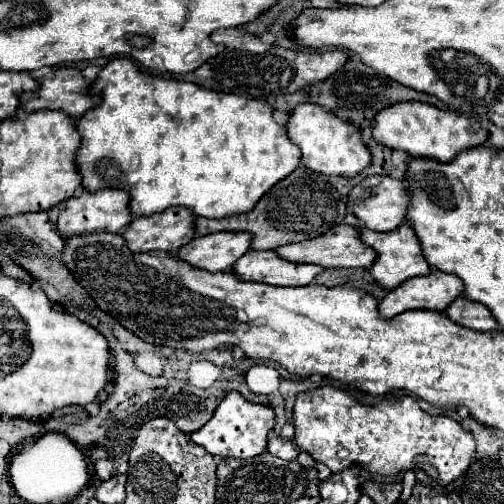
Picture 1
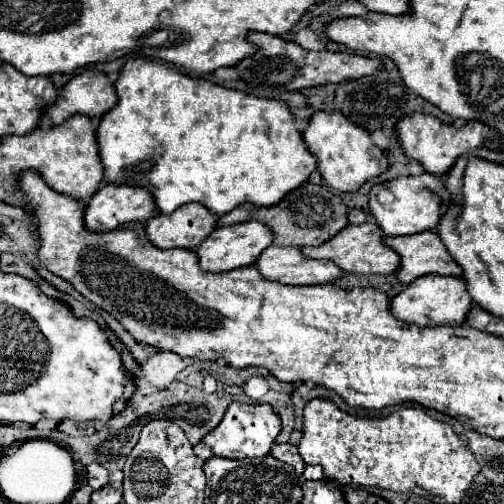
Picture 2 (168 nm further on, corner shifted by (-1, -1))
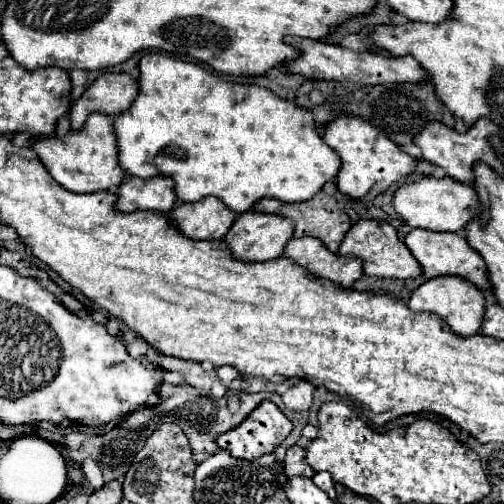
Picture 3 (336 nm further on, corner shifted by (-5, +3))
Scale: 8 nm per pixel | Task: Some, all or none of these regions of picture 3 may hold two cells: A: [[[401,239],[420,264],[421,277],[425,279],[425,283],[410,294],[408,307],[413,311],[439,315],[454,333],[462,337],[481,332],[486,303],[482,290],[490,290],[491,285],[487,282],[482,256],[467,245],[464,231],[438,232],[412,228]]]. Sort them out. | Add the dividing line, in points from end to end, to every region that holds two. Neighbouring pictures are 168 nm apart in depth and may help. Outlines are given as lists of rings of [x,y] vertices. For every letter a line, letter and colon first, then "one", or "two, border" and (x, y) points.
A: two, border (425, 280), (441, 274), (455, 274), (473, 282), (481, 290)

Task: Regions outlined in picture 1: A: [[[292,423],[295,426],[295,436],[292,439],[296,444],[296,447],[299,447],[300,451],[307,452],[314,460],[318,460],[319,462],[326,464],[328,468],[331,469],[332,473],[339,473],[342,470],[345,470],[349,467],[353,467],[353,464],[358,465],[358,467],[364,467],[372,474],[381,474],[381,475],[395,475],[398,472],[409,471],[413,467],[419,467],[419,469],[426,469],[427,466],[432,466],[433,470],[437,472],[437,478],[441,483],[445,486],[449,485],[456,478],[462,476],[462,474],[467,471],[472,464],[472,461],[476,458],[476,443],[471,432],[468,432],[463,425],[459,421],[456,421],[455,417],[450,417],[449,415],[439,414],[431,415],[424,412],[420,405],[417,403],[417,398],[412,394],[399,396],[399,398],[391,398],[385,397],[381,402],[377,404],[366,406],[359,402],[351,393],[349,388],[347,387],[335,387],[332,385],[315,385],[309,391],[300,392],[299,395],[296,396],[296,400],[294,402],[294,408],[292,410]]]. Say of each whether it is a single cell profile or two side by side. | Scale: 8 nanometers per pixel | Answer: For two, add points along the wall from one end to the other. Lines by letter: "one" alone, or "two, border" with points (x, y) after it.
A: one

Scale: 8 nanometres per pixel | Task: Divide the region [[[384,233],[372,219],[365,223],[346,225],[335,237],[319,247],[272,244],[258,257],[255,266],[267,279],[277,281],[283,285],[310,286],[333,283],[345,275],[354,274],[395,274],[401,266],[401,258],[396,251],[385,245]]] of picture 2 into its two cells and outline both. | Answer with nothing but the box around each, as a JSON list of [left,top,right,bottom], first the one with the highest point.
[[301,219,401,276],[255,245,345,286]]

